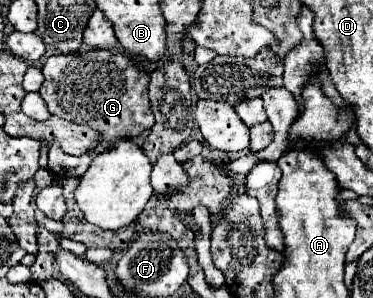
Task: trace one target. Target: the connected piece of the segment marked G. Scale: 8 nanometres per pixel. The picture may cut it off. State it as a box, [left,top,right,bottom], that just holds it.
[38,50,154,146]

